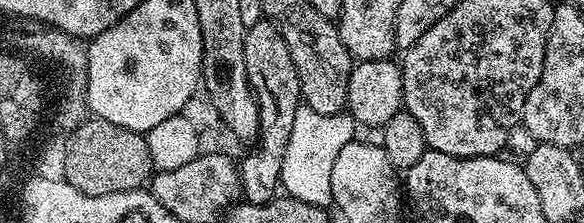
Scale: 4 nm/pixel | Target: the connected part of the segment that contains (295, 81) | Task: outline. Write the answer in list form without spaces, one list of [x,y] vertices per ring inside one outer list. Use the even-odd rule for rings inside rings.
[[[266,19],[253,23],[247,29],[243,40],[245,43],[245,71],[249,75],[249,83],[255,91],[255,101],[259,104],[257,142],[252,151],[240,160],[238,173],[241,182],[241,193],[244,200],[250,205],[261,205],[274,198],[279,191],[281,163],[284,161],[285,147],[288,146],[292,135],[293,122],[297,119],[297,111],[301,104],[301,83],[297,75],[297,67],[293,67],[293,59],[289,59],[289,47],[285,47],[285,39],[281,39],[281,31]]]

